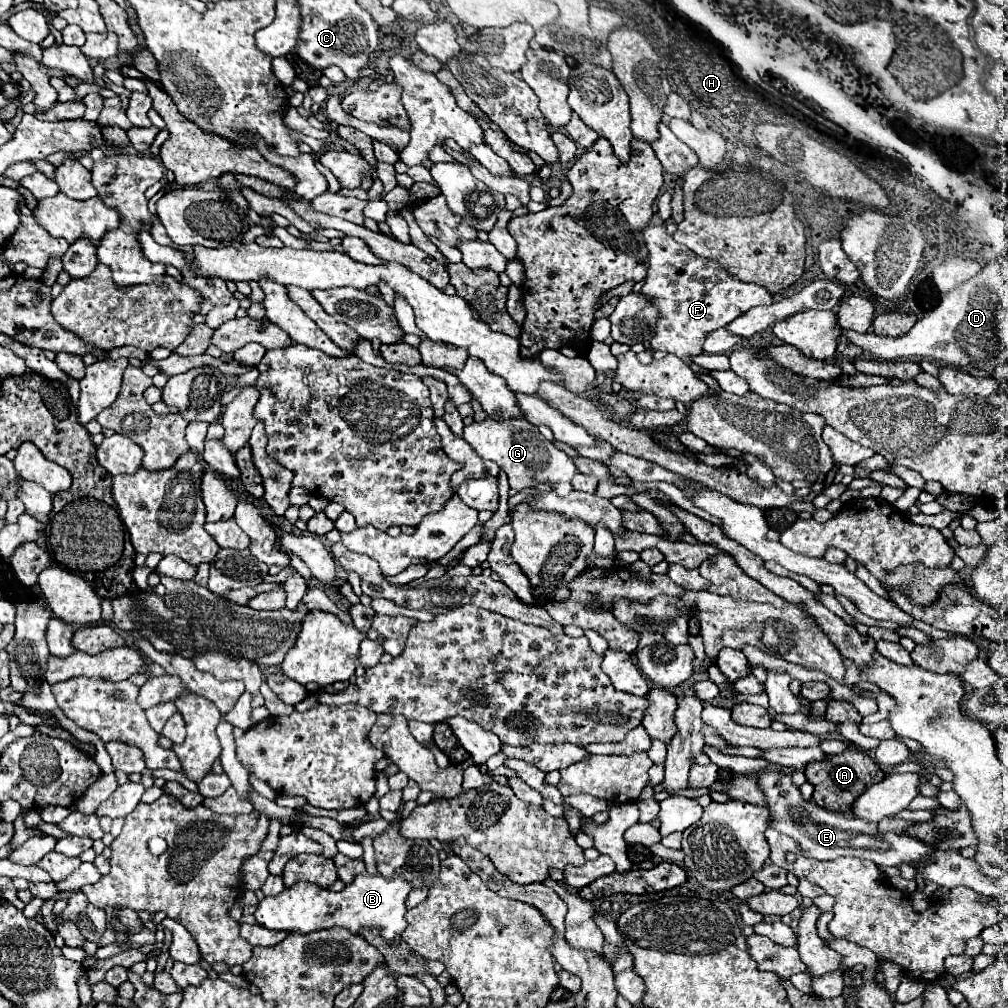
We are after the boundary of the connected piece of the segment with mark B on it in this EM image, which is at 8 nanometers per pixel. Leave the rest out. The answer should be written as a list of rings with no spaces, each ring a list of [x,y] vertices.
[[[359,873],[353,883],[345,885],[343,891],[333,893],[313,883],[295,883],[295,887],[285,887],[283,893],[275,897],[265,897],[259,901],[255,919],[259,925],[275,931],[297,931],[297,933],[311,933],[315,929],[329,929],[329,927],[345,927],[351,933],[359,933],[363,927],[379,927],[383,939],[395,941],[401,937],[403,929],[407,927],[405,911],[407,911],[407,895],[411,893],[411,883],[401,875],[383,877],[381,873]]]

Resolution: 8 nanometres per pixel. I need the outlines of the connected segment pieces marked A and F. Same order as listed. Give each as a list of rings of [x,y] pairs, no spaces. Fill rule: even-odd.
[[[847,747],[839,755],[827,755],[827,759],[821,759],[819,763],[809,763],[805,769],[805,775],[807,775],[807,781],[815,787],[813,801],[823,809],[841,811],[841,813],[851,809],[851,803],[865,791],[867,785],[879,783],[885,777],[883,769],[867,753],[855,747]]]
[[[665,225],[645,227],[643,237],[649,249],[649,271],[641,291],[661,311],[657,321],[657,335],[651,339],[651,345],[657,351],[675,353],[685,363],[691,363],[691,357],[703,353],[701,347],[711,331],[725,327],[751,307],[773,303],[773,295],[765,287],[743,283],[731,277],[731,273],[719,267],[719,263],[689,251],[665,231]]]

